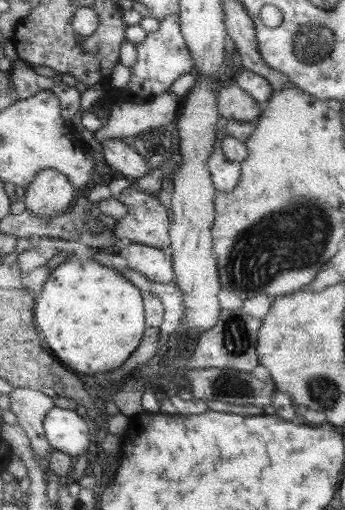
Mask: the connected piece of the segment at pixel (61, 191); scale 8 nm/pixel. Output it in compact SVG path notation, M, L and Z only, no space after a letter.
M48 168L25 190L24 202L35 216L55 218L63 214L75 200L77 189L68 176L54 168Z

